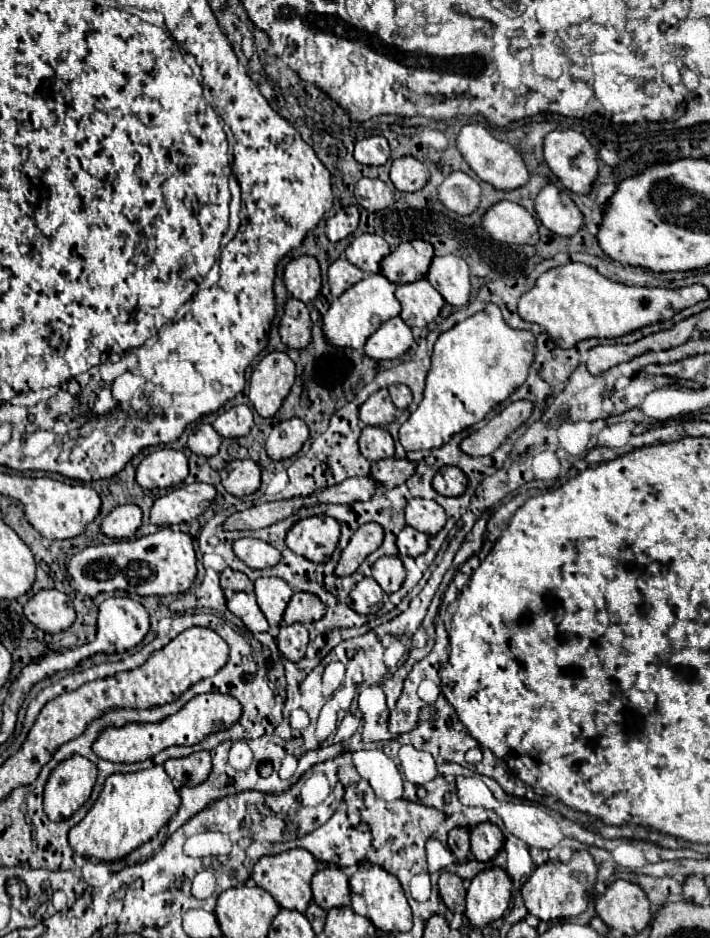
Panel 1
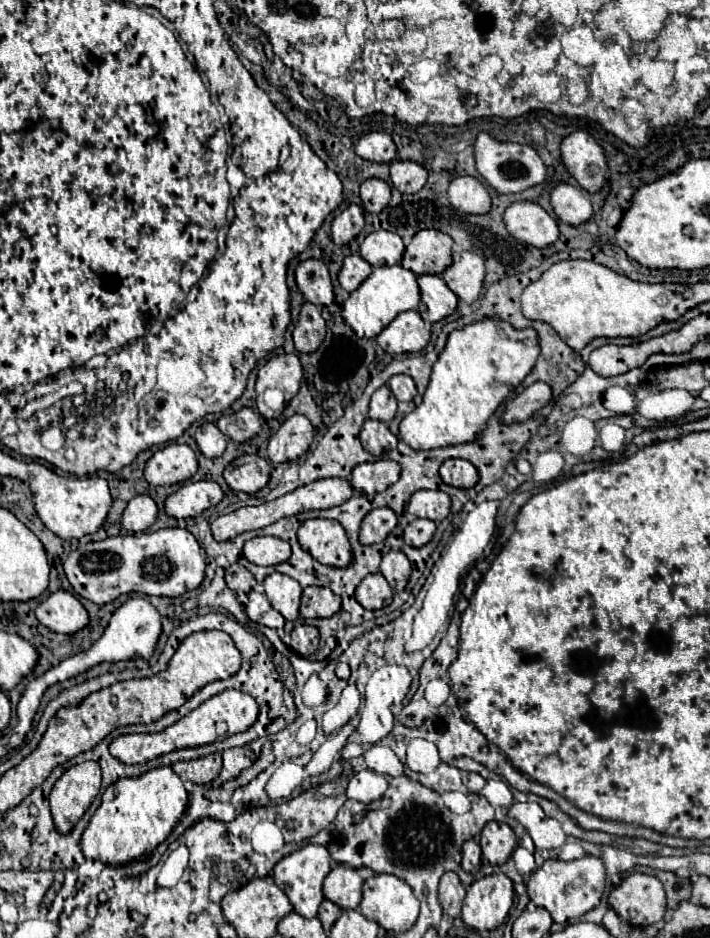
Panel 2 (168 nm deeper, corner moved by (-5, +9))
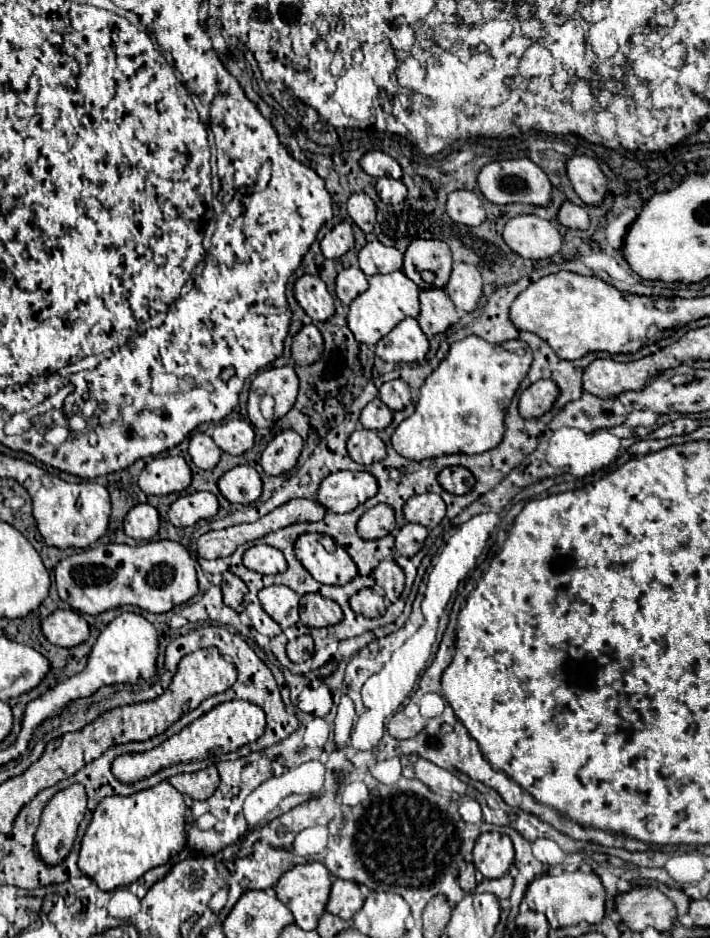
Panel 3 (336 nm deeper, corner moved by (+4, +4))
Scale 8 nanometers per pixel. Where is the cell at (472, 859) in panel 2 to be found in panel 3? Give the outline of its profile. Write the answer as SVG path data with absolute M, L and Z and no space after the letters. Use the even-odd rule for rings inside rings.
M466 863L466 867L460 871L458 883L460 883L460 887L462 887L466 893L474 891L474 887L476 887L478 881L476 881L476 869L474 869L472 863Z

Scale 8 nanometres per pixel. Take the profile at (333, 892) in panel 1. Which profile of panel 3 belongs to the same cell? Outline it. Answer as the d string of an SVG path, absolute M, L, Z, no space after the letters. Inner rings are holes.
M334 879L326 911L332 915L338 915L344 921L350 921L352 915L364 905L364 895L360 893L360 887L352 881Z

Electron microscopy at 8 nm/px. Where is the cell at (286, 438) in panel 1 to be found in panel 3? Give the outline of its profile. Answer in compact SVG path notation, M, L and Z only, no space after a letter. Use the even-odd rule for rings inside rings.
M284 429L262 451L260 465L266 475L286 473L296 465L300 451L302 451L302 437L292 429Z

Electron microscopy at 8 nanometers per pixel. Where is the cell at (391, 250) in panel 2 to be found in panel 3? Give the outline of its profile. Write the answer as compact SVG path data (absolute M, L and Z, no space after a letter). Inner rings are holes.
M380 241L366 243L362 251L358 253L360 259L360 269L364 275L372 277L376 273L392 273L402 269L402 255L396 247L388 247Z

